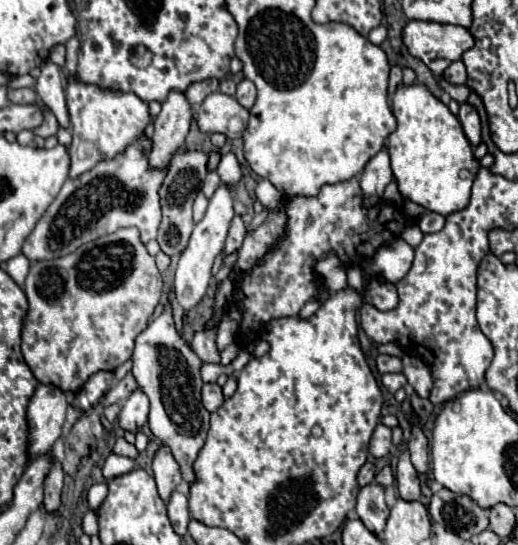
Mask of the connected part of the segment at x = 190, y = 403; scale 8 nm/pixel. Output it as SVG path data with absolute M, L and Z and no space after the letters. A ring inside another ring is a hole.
M170 300L164 304L162 314L154 318L148 324L148 328L136 338L132 362L134 362L132 372L138 380L138 386L150 398L148 426L160 442L166 442L166 446L174 450L174 458L182 462L184 480L190 484L194 482L194 472L190 470L190 464L194 462L198 450L202 448L202 442L206 440L206 432L210 428L210 412L200 402L202 360L190 350L188 342L184 342L176 332Z

